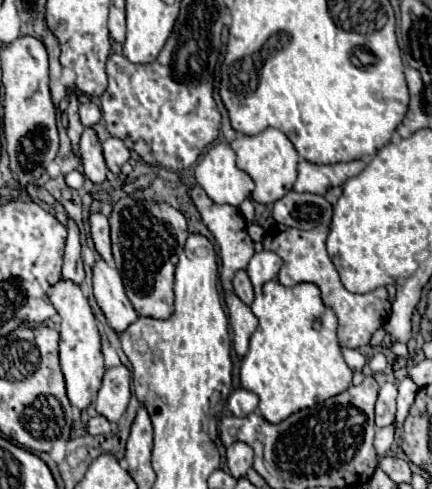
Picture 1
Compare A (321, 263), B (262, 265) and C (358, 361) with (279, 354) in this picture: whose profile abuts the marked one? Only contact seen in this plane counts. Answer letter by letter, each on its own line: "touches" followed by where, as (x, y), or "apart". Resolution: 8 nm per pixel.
A: touches (321, 301)
B: touches (265, 283)
C: touches (345, 360)

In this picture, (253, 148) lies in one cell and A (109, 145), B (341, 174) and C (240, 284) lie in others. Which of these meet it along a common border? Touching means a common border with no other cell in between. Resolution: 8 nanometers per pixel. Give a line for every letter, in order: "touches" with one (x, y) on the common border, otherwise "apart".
A: apart
B: touches (297, 173)
C: apart

